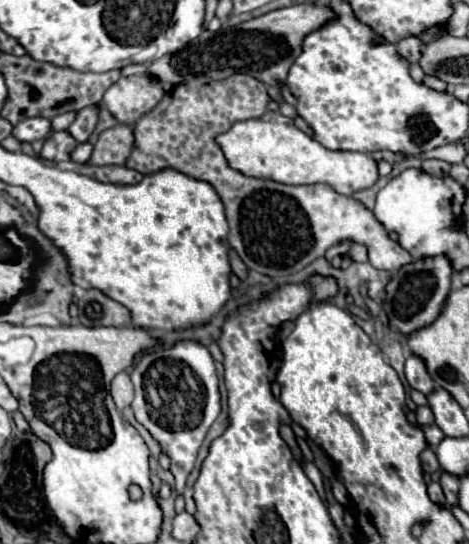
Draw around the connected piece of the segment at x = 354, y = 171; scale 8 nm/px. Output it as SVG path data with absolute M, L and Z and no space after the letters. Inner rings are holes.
M267 111L265 115L249 121L235 123L227 133L217 137L229 165L243 175L273 179L285 185L311 185L325 183L339 195L353 195L369 189L379 179L377 161L361 151L331 151L317 143L311 135L297 129L293 119L279 111Z

